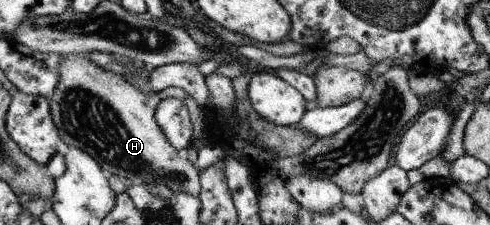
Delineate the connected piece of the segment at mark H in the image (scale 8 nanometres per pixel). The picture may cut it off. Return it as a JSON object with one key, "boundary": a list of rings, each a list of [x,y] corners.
{"boundary":[[[69,53],[61,56],[63,56],[63,64],[59,68],[59,84],[56,86],[55,93],[49,98],[52,119],[60,131],[60,139],[65,144],[92,155],[106,174],[120,176],[123,180],[131,180],[133,185],[148,185],[159,181],[165,183],[172,190],[173,195],[184,192],[198,197],[201,186],[196,165],[193,165],[186,155],[179,154],[179,151],[165,138],[155,115],[159,102],[163,98],[169,98],[169,96],[185,98],[185,91],[179,87],[167,87],[167,90],[159,91],[159,94],[150,95],[140,91],[127,78],[96,65],[89,55]]]}

